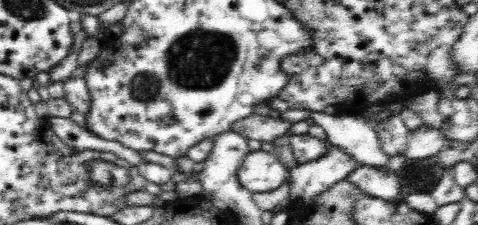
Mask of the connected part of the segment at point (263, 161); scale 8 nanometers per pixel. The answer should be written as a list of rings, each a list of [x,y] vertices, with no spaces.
[[[259,149],[244,157],[236,176],[242,187],[254,194],[280,188],[289,178],[289,170],[272,151]]]

